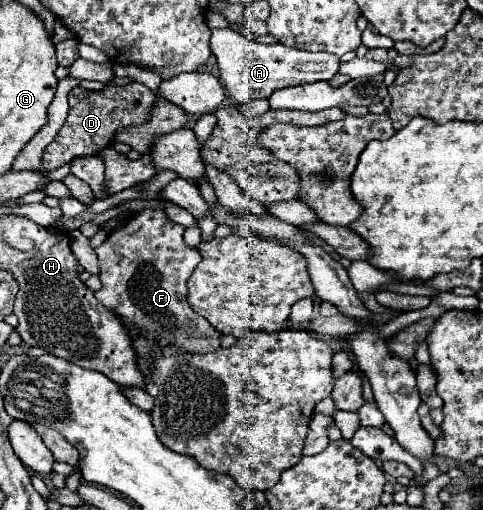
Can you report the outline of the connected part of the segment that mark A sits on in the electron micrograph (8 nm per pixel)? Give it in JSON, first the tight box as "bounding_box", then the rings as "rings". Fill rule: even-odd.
{"bounding_box":[211,27,339,105],"rings":[[[231,27],[211,29],[211,51],[217,57],[217,65],[221,73],[219,79],[221,83],[225,83],[225,89],[235,105],[247,105],[257,99],[267,99],[275,89],[281,87],[331,79],[339,67],[337,55],[289,49],[281,43],[261,45]]]}

